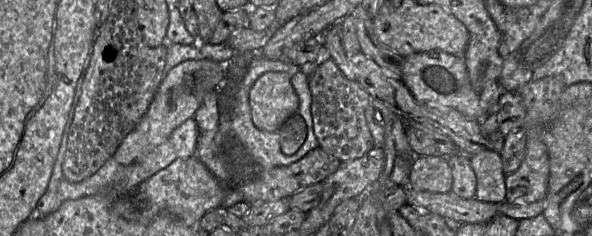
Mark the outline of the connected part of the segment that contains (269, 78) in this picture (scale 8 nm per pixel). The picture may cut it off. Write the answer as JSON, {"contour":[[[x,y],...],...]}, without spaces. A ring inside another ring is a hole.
{"contour":[[[268,71],[261,75],[249,93],[252,122],[262,131],[277,131],[295,114],[299,98],[285,72]]]}

